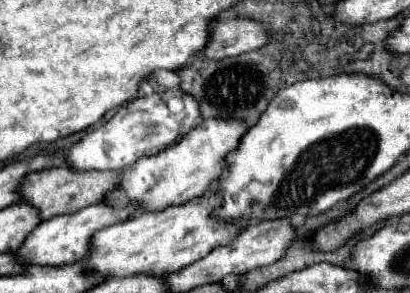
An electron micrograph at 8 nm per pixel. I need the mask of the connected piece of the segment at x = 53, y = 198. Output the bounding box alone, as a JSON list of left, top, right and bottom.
[21,165,121,221]

